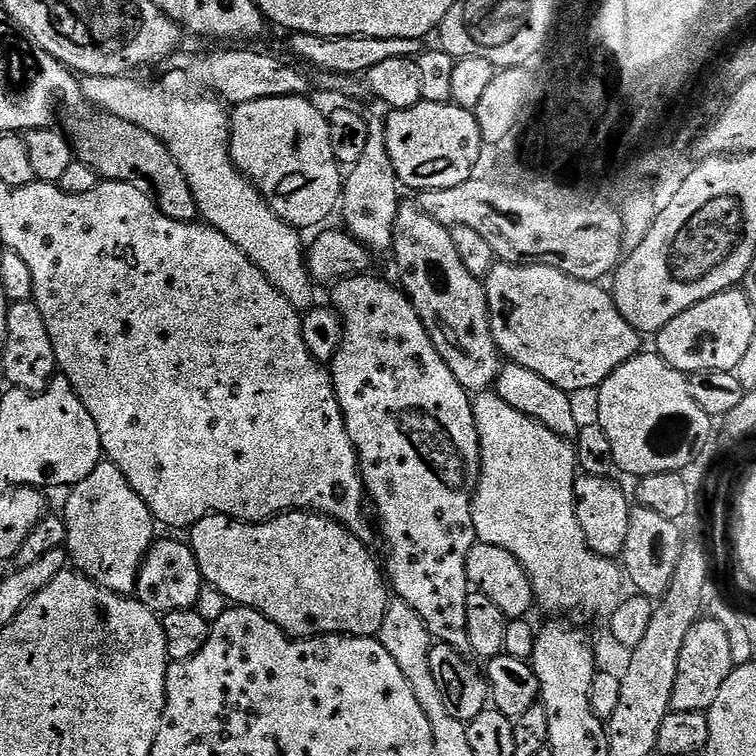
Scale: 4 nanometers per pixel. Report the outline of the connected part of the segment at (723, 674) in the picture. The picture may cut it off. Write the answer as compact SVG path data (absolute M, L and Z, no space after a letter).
M711 618L697 620L694 626L690 626L690 634L686 634L686 642L682 642L682 654L678 654L678 674L674 678L671 711L707 713L735 667L726 626Z

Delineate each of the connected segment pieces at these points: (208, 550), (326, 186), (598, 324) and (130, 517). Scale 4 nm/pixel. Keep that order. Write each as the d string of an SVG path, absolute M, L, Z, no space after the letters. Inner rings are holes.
M293 510L281 512L279 516L271 520L259 522L245 522L242 520L231 520L228 516L207 516L198 523L192 525L190 529L190 543L192 553L200 567L200 573L204 575L205 585L217 588L226 599L233 605L241 608L252 608L256 612L261 612L274 626L282 629L287 636L293 638L311 638L313 636L370 636L375 637L382 626L382 618L386 618L386 610L390 603L390 588L386 583L385 573L381 565L374 557L368 553L369 545L363 540L359 540L355 534L336 520L329 520L326 516L321 516L318 512L307 510Z
M271 96L270 98L258 98L251 100L245 104L237 104L230 112L230 127L228 129L228 149L230 150L230 158L234 162L236 169L243 174L247 180L252 181L262 194L262 198L267 202L274 214L278 214L278 218L282 218L286 223L291 224L297 230L305 230L304 228L319 229L324 219L331 214L332 211L337 211L338 205L342 200L342 165L334 158L334 146L330 146L330 126L328 125L328 116L325 113L320 113L314 105L311 104L311 99L303 96Z
M497 262L490 270L490 274L483 277L482 283L488 299L490 330L494 334L494 342L500 347L501 353L511 363L526 366L526 370L534 370L534 374L542 374L542 378L546 378L546 382L554 382L554 386L558 386L563 392L577 394L576 392L584 392L587 388L599 389L600 384L606 378L610 378L610 374L614 374L614 370L618 370L618 366L622 366L622 362L639 356L642 351L642 345L640 345L642 334L634 326L630 326L630 322L626 322L626 318L622 318L618 306L613 301L611 291L599 283L591 280L579 280L562 270L554 270L545 264L505 264L503 262Z
M107 462L90 470L82 482L71 485L68 494L62 519L68 535L66 551L71 567L106 590L132 596L140 567L158 531L152 511L138 498L130 482L126 482L122 470Z

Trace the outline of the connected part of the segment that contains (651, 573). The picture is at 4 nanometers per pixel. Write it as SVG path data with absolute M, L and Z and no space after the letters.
M636 506L630 514L630 530L626 530L626 546L622 553L622 572L633 584L641 596L659 598L666 594L672 585L674 574L678 570L678 558L682 554L682 542L685 533L680 532L681 525L654 510Z

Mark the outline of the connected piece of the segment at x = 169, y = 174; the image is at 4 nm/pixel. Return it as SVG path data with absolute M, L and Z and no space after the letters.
M92 110L89 116L80 116L73 122L70 139L75 159L93 168L101 181L133 184L138 190L148 193L166 218L187 224L197 219L194 194L190 194L186 174L182 174L182 170L178 170L178 162L170 158L170 150L166 150L154 134L142 130L142 126L134 126L134 122L126 122L109 112Z

